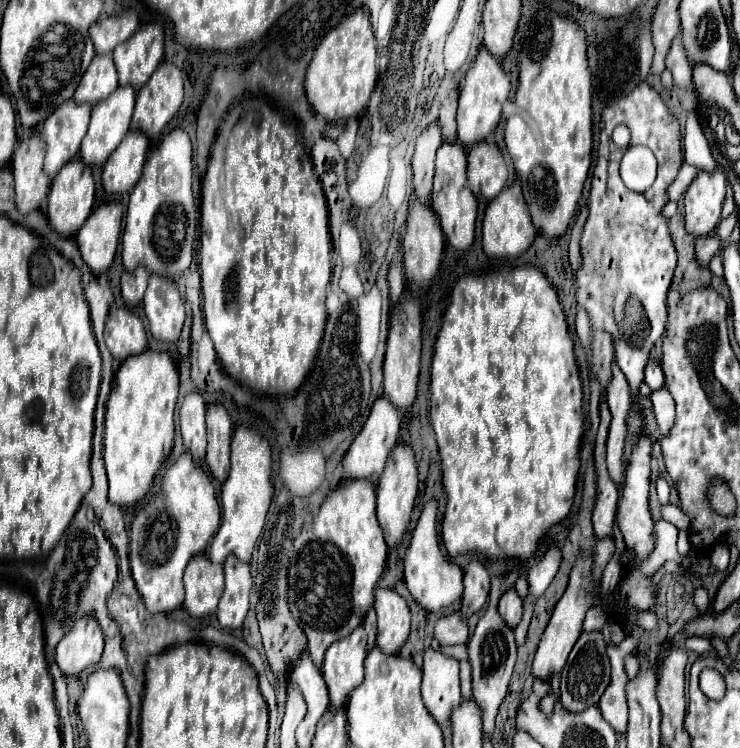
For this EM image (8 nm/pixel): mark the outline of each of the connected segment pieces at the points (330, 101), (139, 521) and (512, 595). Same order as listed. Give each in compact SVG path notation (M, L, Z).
M364 8L348 14L318 44L306 72L306 96L312 108L328 122L360 116L376 86L376 38Z
M184 452L164 472L154 496L136 512L130 536L130 570L150 612L172 612L184 602L182 572L196 552L204 552L220 524L220 506L208 474Z
M510 588L502 594L500 604L498 604L498 612L508 626L516 628L516 624L520 622L520 616L522 616L522 598L516 594L514 588Z

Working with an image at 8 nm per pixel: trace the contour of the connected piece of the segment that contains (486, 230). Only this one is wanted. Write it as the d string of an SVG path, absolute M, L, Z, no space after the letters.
M516 180L510 188L504 188L504 192L500 192L500 196L496 196L496 200L488 204L484 214L484 224L482 224L482 248L488 256L516 258L522 252L526 252L534 236L536 236L536 228L532 224L528 206L524 202L520 180Z

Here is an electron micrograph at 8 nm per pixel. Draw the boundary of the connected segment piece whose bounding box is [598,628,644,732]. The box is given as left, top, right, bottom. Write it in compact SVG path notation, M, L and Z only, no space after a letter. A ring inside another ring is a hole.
M632 628L632 632L622 640L620 646L616 648L608 648L608 656L610 656L610 684L606 688L606 692L602 694L598 708L602 710L604 720L616 730L616 732L624 732L626 722L628 722L628 706L624 700L624 684L628 682L626 672L622 668L624 664L624 656L632 654L640 642L642 636L642 628Z

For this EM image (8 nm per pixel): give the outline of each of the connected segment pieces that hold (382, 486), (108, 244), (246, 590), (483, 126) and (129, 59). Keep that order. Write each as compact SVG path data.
M400 442L390 450L390 456L386 460L388 464L384 466L384 472L376 484L376 514L378 514L378 524L384 532L384 540L388 546L396 546L410 522L412 506L416 500L418 492L418 472L416 472L416 460L414 460L414 450Z
M120 202L100 204L76 232L76 244L92 272L106 272L116 256L124 208Z
M228 556L224 562L224 576L226 588L220 598L216 616L222 628L236 630L242 626L250 608L250 590L252 590L250 564L238 560L236 556Z
M480 48L476 60L472 62L472 66L468 68L462 80L460 94L458 94L458 140L464 146L484 140L496 128L502 116L502 106L508 100L508 96L510 96L508 76L504 74L496 58L486 48Z
M142 24L124 44L114 48L114 64L120 84L140 88L164 58L164 26Z

